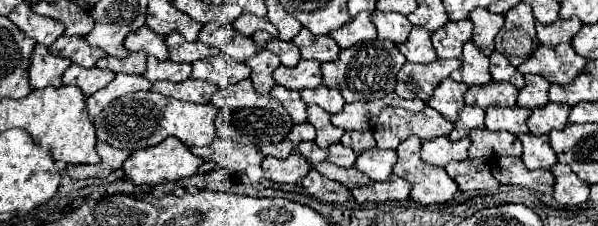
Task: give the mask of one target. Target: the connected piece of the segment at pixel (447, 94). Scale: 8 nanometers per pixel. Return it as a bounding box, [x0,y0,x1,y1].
[428,79,468,123]

